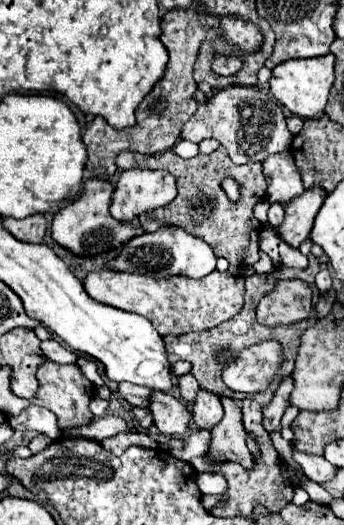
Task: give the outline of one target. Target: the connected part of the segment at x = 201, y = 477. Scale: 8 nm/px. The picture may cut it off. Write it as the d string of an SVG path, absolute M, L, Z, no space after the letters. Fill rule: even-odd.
M199 473L197 483L203 495L217 495L227 491L227 481L219 473Z

